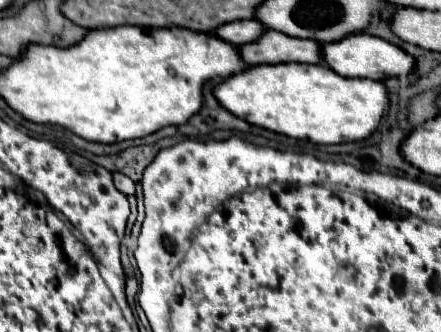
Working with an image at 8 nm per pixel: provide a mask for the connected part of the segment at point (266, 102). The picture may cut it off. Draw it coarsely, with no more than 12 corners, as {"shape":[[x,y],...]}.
{"shape":[[324,64],[252,66],[216,86],[250,124],[314,144],[366,140],[384,82]]}

